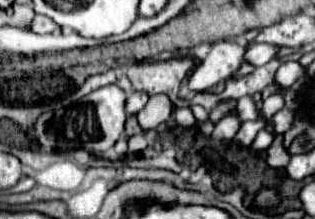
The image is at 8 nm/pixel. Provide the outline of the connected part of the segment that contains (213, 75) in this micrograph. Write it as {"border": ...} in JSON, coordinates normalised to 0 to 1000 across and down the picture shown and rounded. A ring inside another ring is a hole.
{"border":[[[752,183],[689,192],[651,274],[638,274],[600,347],[600,402],[619,420],[663,411],[702,365],[727,365],[765,292],[778,283],[778,228],[790,201],[759,201]]]}

